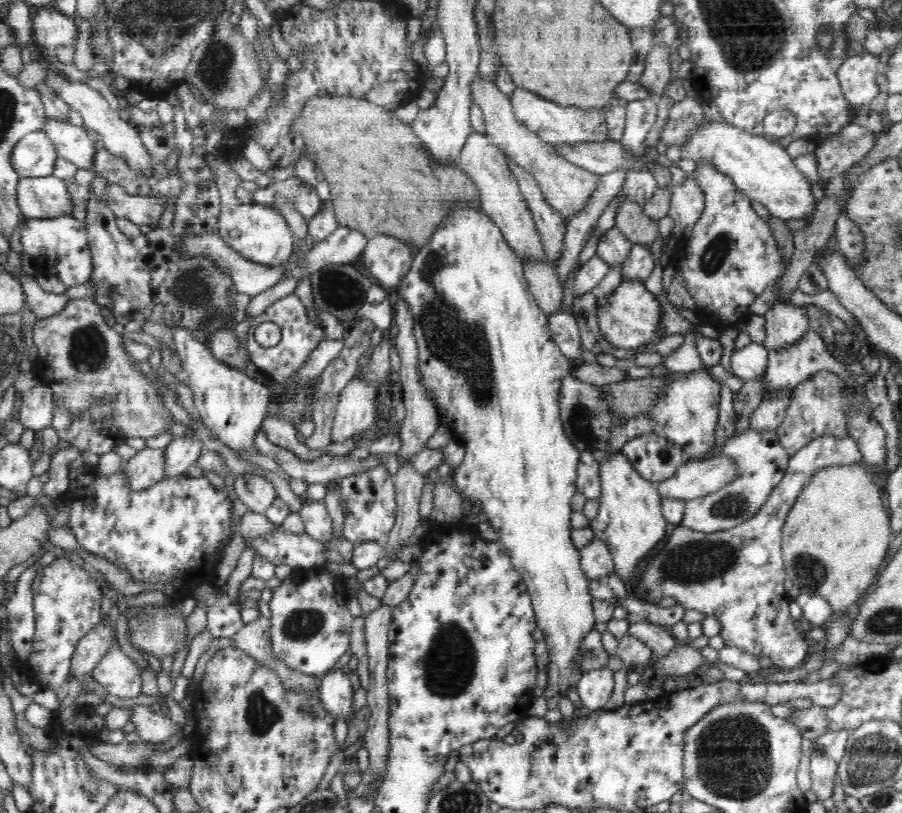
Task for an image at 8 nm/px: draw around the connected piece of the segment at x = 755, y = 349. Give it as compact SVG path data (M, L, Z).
M753 340L752 343L733 352L731 374L740 378L744 383L748 380L756 380L765 374L768 360L769 350L763 343Z

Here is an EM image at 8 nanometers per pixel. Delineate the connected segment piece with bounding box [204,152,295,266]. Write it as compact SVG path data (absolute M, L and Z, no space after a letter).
M218 152L206 154L204 158L208 167L215 177L216 187L220 194L220 216L218 218L218 234L223 238L223 241L228 243L236 252L240 253L243 258L254 261L258 264L266 266L280 266L285 265L292 254L294 248L294 233L290 229L287 219L280 214L280 211L274 209L272 206L268 207L258 203L243 204L235 195L235 190L241 184L241 178L234 170L232 170L229 161Z

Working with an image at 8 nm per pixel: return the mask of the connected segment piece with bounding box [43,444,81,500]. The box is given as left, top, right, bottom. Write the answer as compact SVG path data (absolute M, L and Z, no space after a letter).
M72 445L59 449L51 458L50 468L47 473L50 479L44 485L44 495L49 499L60 499L69 489L69 466L73 460L81 456L80 451L76 446Z

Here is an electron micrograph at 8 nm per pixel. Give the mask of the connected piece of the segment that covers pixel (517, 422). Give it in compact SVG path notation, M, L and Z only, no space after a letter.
M456 202L456 208L450 212L450 218L434 232L434 238L426 244L424 252L420 252L418 258L422 258L422 260L413 258L413 264L403 278L397 294L407 302L413 314L413 333L419 350L418 368L421 384L425 386L427 397L437 407L440 425L445 426L455 437L454 441L463 446L465 450L462 464L452 470L453 486L467 501L472 500L479 503L482 512L485 514L484 516L488 517L492 528L500 535L499 542L508 551L514 569L520 573L530 594L536 624L545 636L543 640L548 647L550 657L550 665L548 666L549 685L544 689L543 696L546 699L552 698L556 694L566 696L568 686L576 684L585 672L579 670L573 660L578 652L580 641L596 624L593 606L594 598L590 595L590 588L588 588L590 580L581 569L580 552L574 547L571 538L573 530L571 514L573 511L570 500L577 493L575 485L581 453L568 439L560 420L560 386L562 386L564 378L570 375L570 370L573 367L570 366L569 358L566 358L560 352L558 345L554 342L552 331L548 327L548 317L539 309L538 303L529 291L529 284L523 273L524 262L516 257L515 251L506 242L495 222L480 208L471 208L469 204Z

